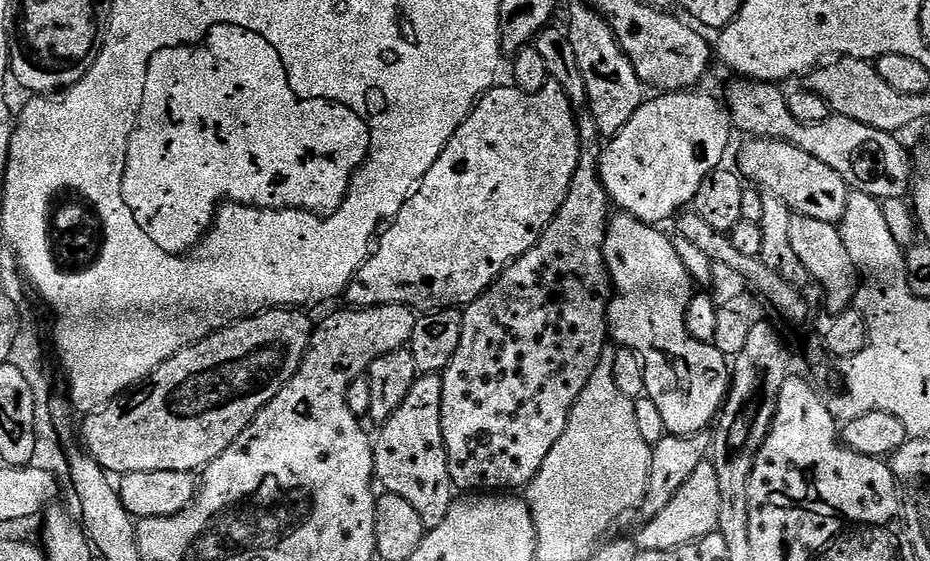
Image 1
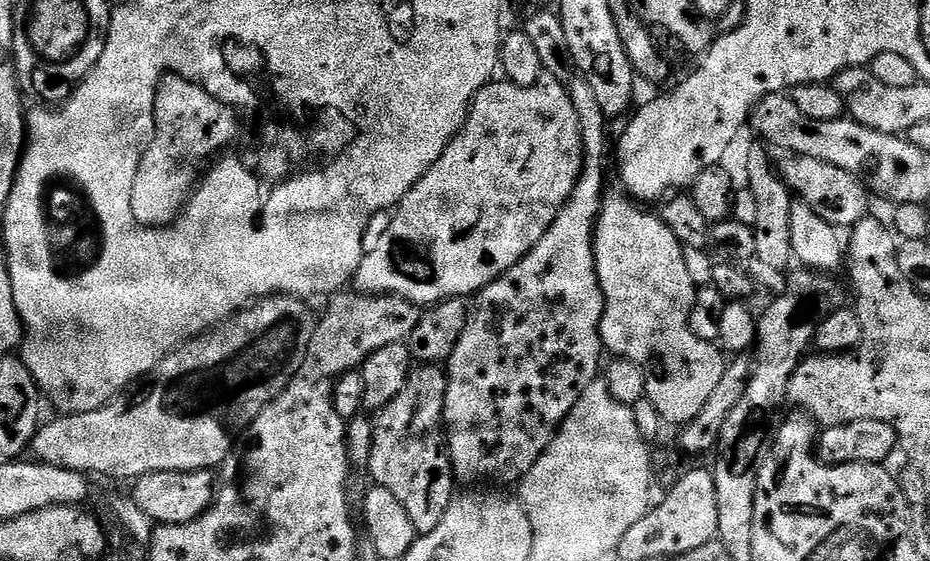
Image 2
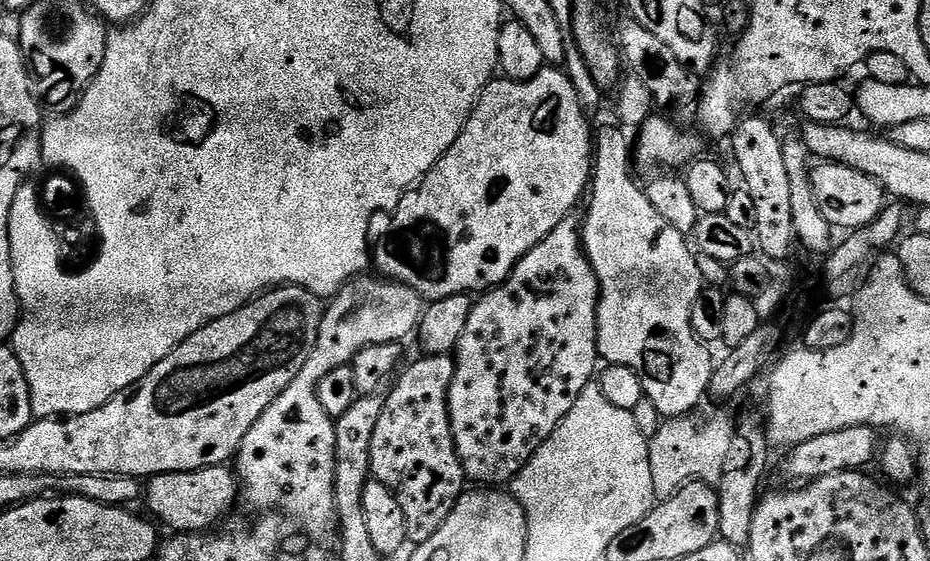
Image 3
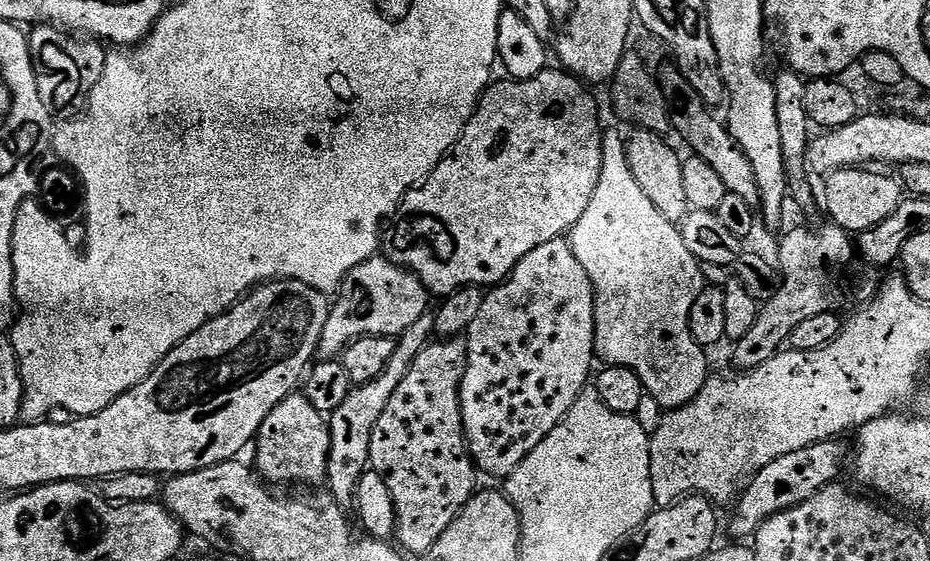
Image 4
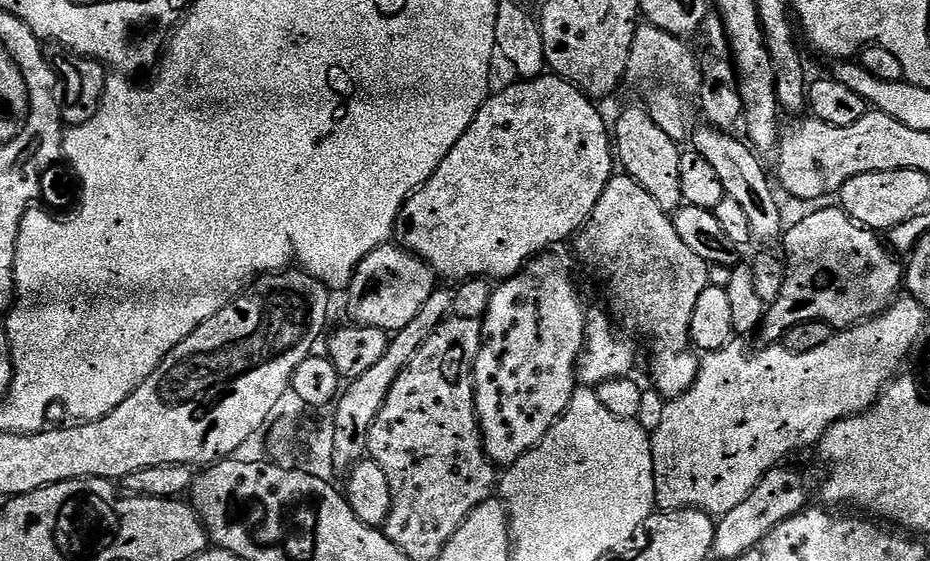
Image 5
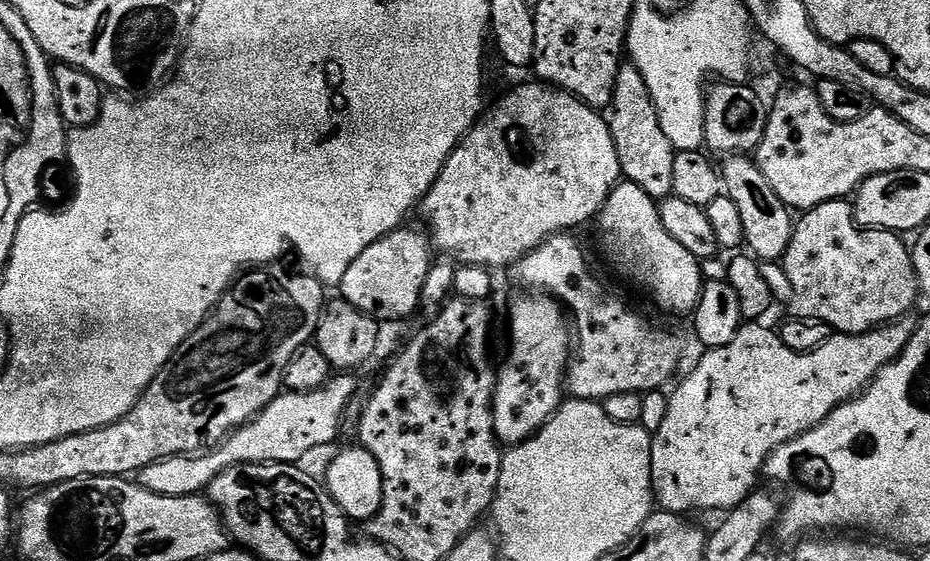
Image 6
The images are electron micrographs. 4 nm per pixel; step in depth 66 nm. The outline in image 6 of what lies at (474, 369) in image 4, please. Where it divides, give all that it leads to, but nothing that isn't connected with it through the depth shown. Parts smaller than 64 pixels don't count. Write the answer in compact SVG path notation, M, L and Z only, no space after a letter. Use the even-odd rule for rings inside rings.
M524 294L508 312L508 361L499 365L492 395L496 438L504 446L526 442L560 408L566 399L566 369L570 359L570 320L560 302L547 294Z

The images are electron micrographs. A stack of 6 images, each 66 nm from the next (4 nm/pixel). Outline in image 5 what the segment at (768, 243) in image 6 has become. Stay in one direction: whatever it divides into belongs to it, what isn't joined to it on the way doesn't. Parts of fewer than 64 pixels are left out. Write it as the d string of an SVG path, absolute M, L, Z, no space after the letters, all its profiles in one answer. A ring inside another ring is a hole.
M702 124L702 127L693 129L690 146L717 171L725 195L734 198L734 202L741 205L742 210L749 217L753 237L758 240L770 240L774 237L777 239L784 230L782 210L760 162L761 157L750 144L736 138L738 137L731 133L721 132L719 128L713 128L712 125Z

